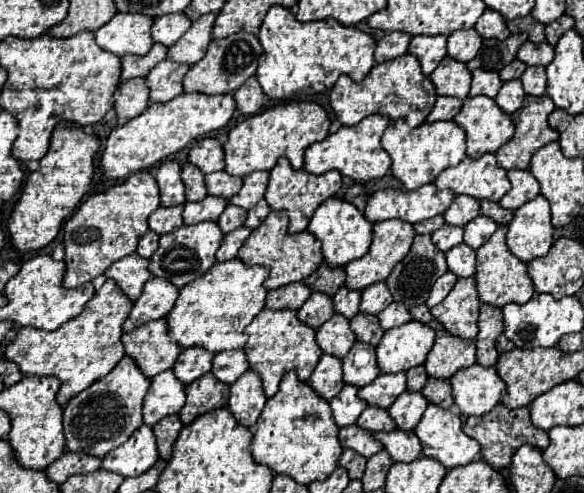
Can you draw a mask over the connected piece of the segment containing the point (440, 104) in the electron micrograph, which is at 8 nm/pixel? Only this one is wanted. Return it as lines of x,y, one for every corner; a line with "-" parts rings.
438,97
434,109
430,111
430,115
426,117
426,123
434,123
434,121
450,121
454,119
454,115
460,111
464,101
454,101
454,97

